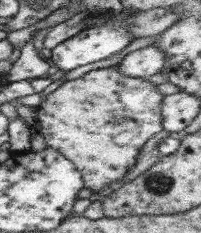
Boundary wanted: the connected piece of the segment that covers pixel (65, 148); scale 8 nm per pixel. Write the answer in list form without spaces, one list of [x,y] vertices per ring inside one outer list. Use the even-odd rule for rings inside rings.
[[[120,63],[107,68],[91,70],[75,80],[64,82],[56,90],[53,90],[50,94],[48,94],[46,98],[41,101],[41,104],[38,107],[37,132],[43,135],[46,139],[48,147],[52,147],[53,149],[60,151],[67,159],[70,159],[76,165],[76,168],[83,176],[85,188],[96,193],[99,193],[100,190],[109,186],[114,181],[117,181],[117,179],[121,179],[121,177],[123,177],[123,175],[125,175],[125,173],[127,173],[127,171],[129,171],[129,169],[137,163],[137,157],[139,157],[141,149],[145,147],[145,143],[147,143],[151,137],[155,137],[159,131],[164,130],[162,101],[165,96],[159,93],[156,85],[146,80],[146,78],[129,77],[128,75],[121,73],[118,70],[119,64]]]

